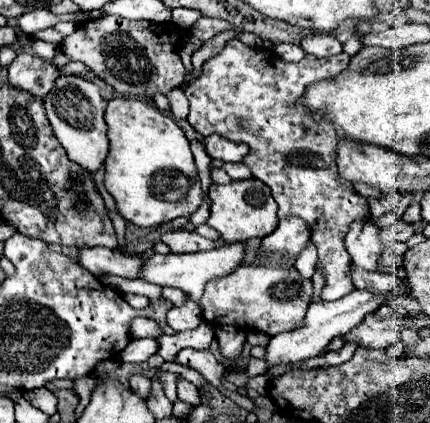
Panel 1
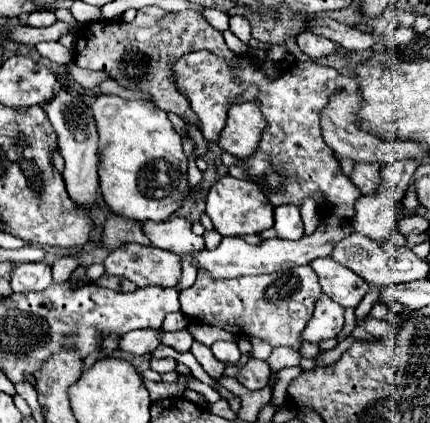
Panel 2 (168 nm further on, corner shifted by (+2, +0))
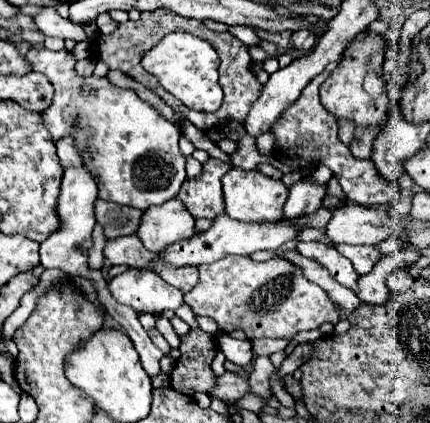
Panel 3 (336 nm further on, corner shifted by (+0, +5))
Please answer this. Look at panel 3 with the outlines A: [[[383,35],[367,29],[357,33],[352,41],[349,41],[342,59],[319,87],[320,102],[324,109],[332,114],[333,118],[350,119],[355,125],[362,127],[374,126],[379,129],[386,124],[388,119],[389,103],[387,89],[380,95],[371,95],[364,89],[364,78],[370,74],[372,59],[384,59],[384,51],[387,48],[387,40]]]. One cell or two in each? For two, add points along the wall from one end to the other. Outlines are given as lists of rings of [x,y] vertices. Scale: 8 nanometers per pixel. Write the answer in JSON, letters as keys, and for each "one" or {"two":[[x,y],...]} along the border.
{"A":"one"}

